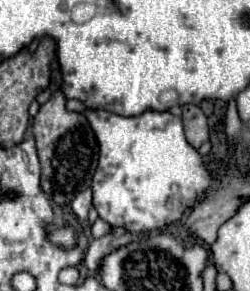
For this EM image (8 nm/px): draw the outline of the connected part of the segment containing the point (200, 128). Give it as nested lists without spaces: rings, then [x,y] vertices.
[[[183,105],[183,127],[187,141],[193,147],[201,147],[201,143],[209,137],[207,117],[199,105]]]

